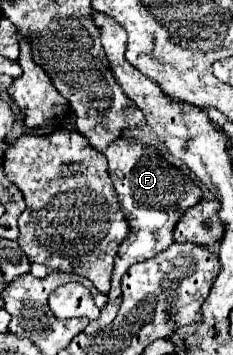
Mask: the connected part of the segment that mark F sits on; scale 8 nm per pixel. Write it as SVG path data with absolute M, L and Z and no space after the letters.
M117 139L113 145L109 145L103 155L109 161L109 175L113 179L115 191L119 195L121 213L125 215L125 221L129 223L129 237L119 245L117 257L115 257L115 271L109 291L109 301L105 309L101 309L101 315L97 321L91 321L85 327L87 335L97 333L105 325L109 325L121 305L121 277L127 273L127 269L133 263L151 259L153 255L165 251L173 243L173 227L177 219L185 213L187 207L195 205L201 199L199 187L181 171L171 167L159 153L157 147L145 147L135 143L133 139Z

